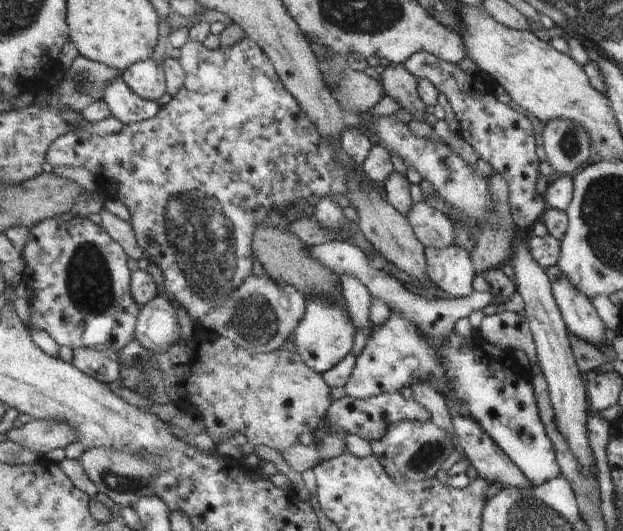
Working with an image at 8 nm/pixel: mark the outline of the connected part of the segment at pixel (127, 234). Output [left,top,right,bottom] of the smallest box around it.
[100,210,145,261]

